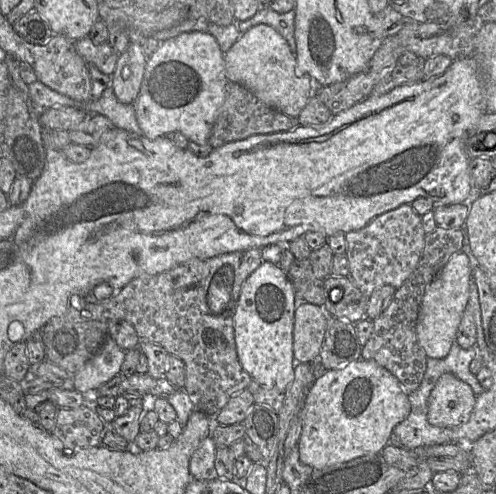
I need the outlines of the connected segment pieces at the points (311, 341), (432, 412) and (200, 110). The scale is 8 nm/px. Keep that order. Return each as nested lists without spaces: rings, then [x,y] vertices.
[[[303,303],[296,306],[293,327],[295,362],[317,362],[325,337],[327,315],[318,305]]]
[[[444,373],[429,396],[428,422],[437,427],[457,427],[467,423],[476,397],[469,384],[452,373]]]
[[[199,31],[183,32],[160,42],[157,50],[147,58],[141,88],[133,103],[142,135],[154,140],[179,132],[199,145],[209,143],[213,124],[225,100],[227,82],[223,53],[212,35]]]

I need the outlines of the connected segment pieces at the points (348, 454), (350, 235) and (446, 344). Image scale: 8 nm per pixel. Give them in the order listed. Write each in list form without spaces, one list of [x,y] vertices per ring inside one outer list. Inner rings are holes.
[[[360,358],[342,368],[325,371],[308,389],[301,410],[300,461],[313,469],[323,469],[368,454],[381,453],[389,444],[394,428],[405,420],[410,410],[409,396],[402,390],[398,379],[373,360]]]
[[[402,204],[375,217],[362,229],[346,233],[345,255],[349,263],[349,277],[366,297],[384,285],[399,289],[420,260],[425,235],[421,216],[410,204]]]
[[[460,251],[450,258],[426,288],[416,324],[416,333],[427,357],[441,359],[450,352],[462,315],[469,302],[472,273],[468,256]]]

